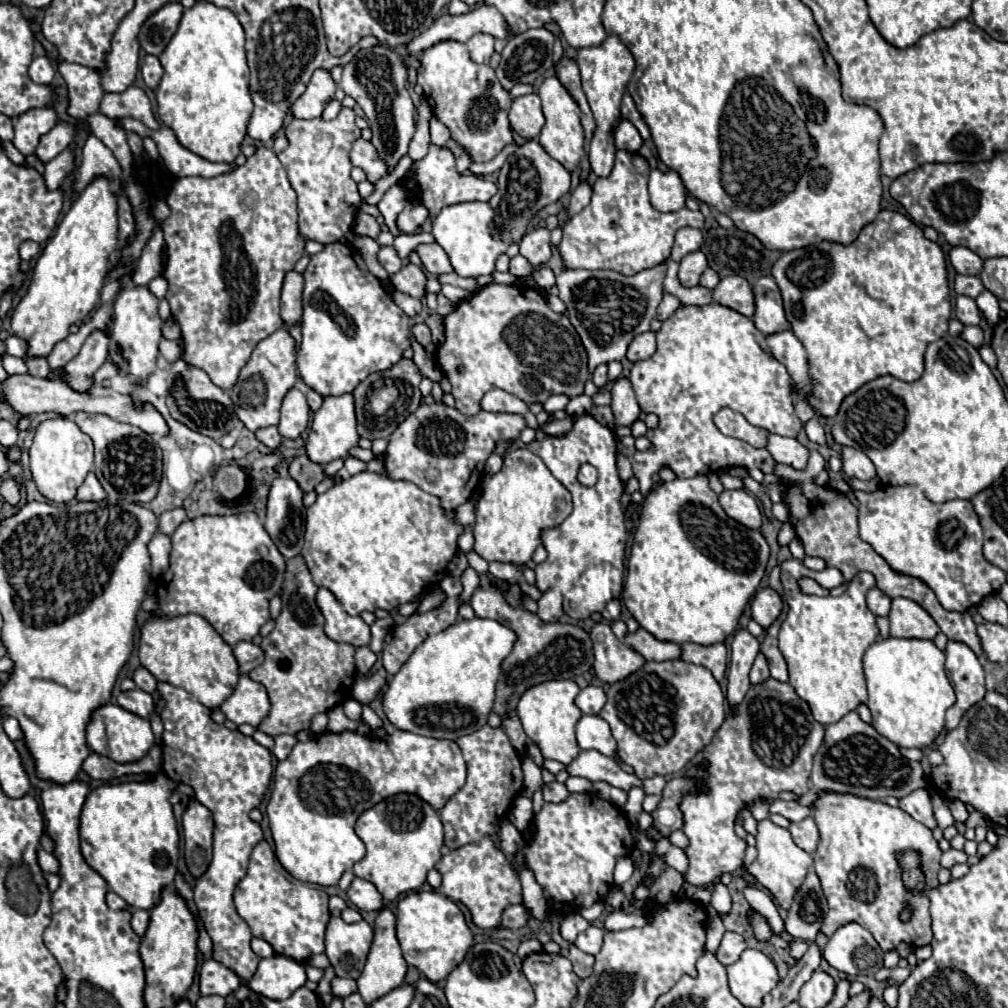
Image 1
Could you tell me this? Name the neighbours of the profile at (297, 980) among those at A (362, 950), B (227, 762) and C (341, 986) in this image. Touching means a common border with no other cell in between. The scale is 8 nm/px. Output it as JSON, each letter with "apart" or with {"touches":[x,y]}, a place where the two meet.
{"A":"apart","B":{"touches":[254,971]},"C":"apart"}

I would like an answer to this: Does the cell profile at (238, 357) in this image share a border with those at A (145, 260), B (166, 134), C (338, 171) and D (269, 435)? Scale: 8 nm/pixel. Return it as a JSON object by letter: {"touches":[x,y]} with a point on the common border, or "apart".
{"A":{"touches":[165,249]},"B":{"touches":[203,176]},"C":{"touches":[295,195]},"D":"apart"}

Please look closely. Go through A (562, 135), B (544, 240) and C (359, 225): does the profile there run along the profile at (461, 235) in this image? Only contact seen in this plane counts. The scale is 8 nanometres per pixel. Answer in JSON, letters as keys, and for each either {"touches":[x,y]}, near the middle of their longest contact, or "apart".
{"A":{"touches":[552,157]},"B":{"touches":[524,235]},"C":"apart"}

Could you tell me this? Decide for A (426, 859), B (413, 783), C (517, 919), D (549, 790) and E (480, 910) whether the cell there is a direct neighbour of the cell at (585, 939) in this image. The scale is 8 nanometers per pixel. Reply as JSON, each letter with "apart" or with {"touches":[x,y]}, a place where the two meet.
{"A":"apart","B":"apart","C":"apart","D":"apart","E":"apart"}

